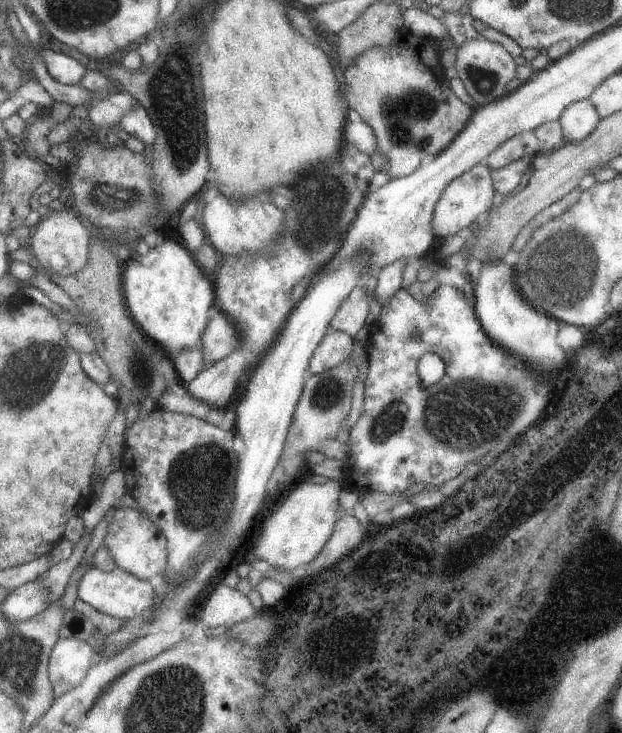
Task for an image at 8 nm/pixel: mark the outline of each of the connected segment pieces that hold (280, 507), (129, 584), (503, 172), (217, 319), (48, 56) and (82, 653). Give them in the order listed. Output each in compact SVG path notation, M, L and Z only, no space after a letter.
M329 479L325 484L306 482L296 485L263 520L257 538L251 546L251 556L267 562L272 568L290 570L295 574L319 550L333 530L336 521L338 481Z
M92 566L79 578L76 598L82 600L86 605L91 606L93 610L97 610L97 612L123 620L139 616L141 612L151 608L153 602L155 602L154 589L154 582L141 580L141 578L121 570L117 566L109 572Z
M524 155L497 170L491 171L491 186L495 190L496 199L509 194L519 184L523 174L538 163L534 158Z
M215 312L205 324L205 330L201 332L201 346L198 350L202 362L215 362L231 354L237 346L237 330L233 328L233 322L221 312Z
M40 48L38 53L45 65L47 74L55 82L65 84L65 86L79 82L79 79L87 69L81 62L47 48Z
M59 638L48 656L47 676L53 699L73 690L93 664L93 646L88 641Z

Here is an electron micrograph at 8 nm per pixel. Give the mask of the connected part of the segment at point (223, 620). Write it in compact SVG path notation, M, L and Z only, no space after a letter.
M219 583L205 598L198 622L205 629L217 626L228 629L255 614L257 612L251 606L247 595L241 594L239 590L235 590L235 587L229 588Z

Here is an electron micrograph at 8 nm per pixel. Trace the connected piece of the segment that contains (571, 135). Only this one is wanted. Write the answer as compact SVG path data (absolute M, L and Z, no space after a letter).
M579 99L565 106L556 119L565 142L575 143L591 133L600 118L597 111L593 110L591 102Z

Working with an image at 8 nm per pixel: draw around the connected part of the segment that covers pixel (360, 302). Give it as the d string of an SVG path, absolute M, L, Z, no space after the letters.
M361 283L350 290L331 317L328 324L329 330L345 332L353 337L357 334L357 331L365 324L365 318L369 312L369 296L365 294L365 291L365 285Z

